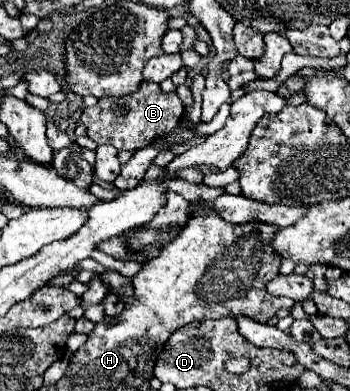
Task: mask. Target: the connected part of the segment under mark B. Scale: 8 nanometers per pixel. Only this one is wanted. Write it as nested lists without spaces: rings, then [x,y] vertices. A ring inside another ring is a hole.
[[[142,81],[138,89],[130,95],[124,97],[102,97],[94,107],[84,107],[82,111],[82,123],[88,129],[88,137],[96,143],[110,143],[118,151],[128,149],[128,151],[138,151],[146,145],[150,145],[154,139],[160,135],[170,133],[174,129],[177,117],[182,120],[185,115],[185,106],[176,92],[166,93],[160,89],[158,83]],[[116,103],[124,103],[130,111],[126,115],[114,115],[112,107]]]

